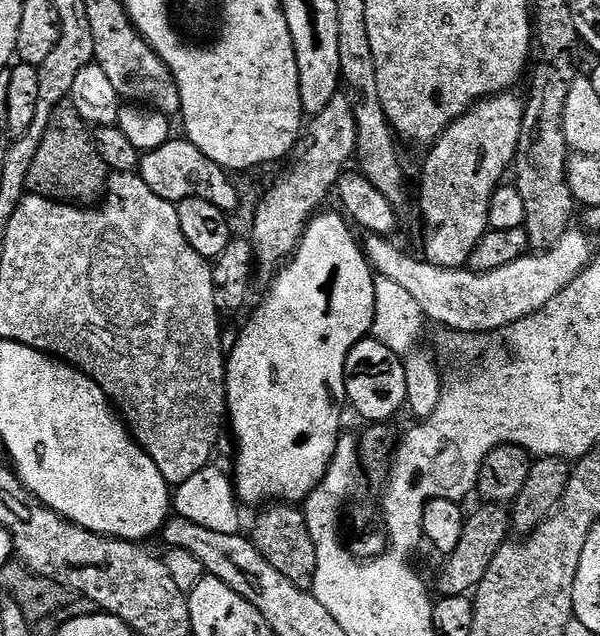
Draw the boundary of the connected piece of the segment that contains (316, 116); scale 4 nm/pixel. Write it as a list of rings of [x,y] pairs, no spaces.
[[[347,91],[336,92],[334,98],[322,106],[322,110],[311,113],[310,119],[301,127],[300,139],[294,149],[294,156],[300,161],[261,198],[256,208],[250,243],[259,263],[261,260],[266,267],[275,269],[291,257],[308,221],[319,209],[316,207],[328,195],[333,195],[338,178],[349,167],[348,159],[356,156],[357,136],[354,112]]]

